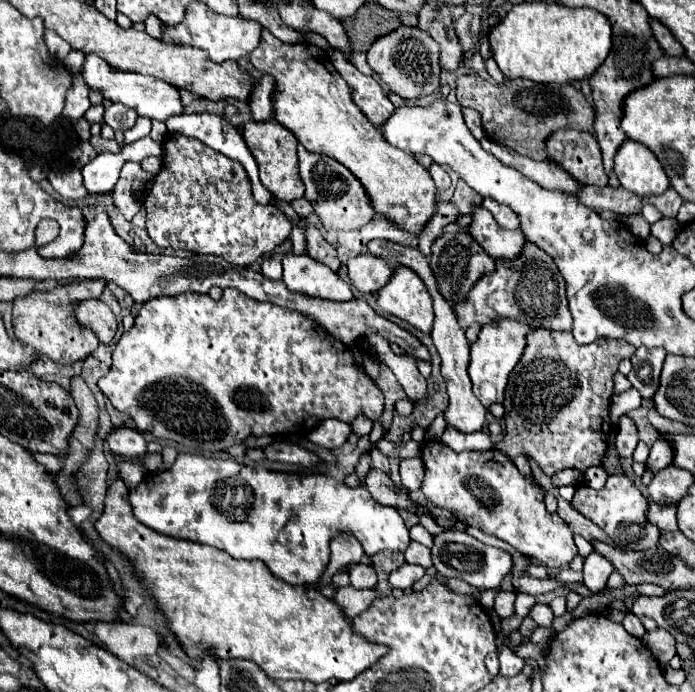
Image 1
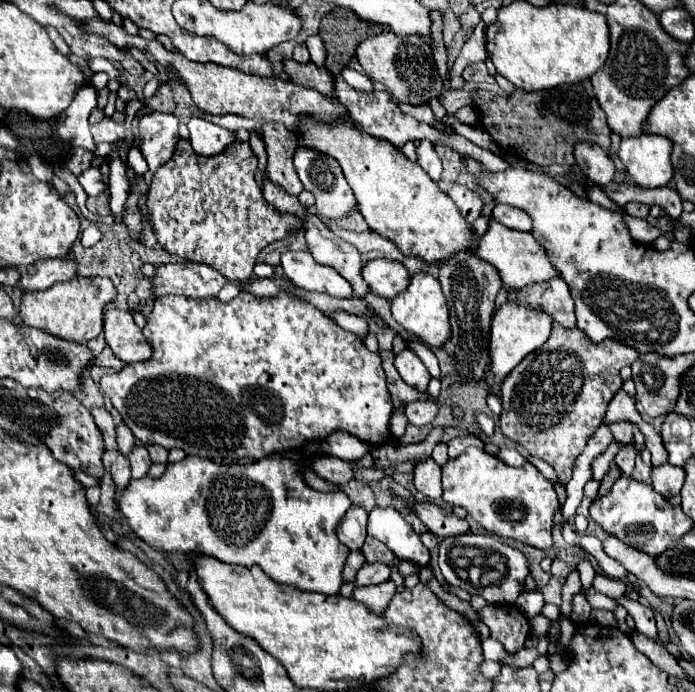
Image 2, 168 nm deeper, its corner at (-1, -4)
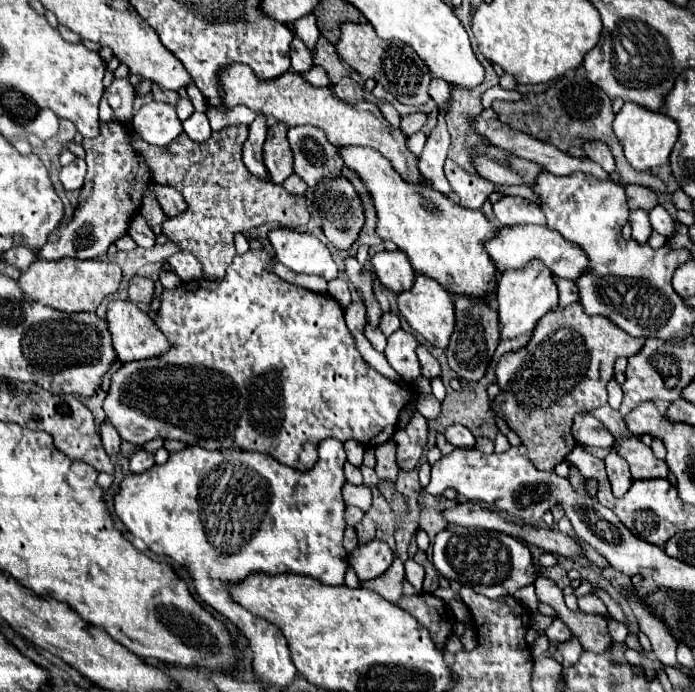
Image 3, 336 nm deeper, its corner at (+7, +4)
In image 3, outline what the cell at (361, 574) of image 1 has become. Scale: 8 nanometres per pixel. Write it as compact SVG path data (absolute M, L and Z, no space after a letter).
M380 540L362 544L348 556L348 562L356 570L360 580L378 578L380 574L384 574L388 570L392 560L394 560L392 550L388 548L388 544L384 544Z

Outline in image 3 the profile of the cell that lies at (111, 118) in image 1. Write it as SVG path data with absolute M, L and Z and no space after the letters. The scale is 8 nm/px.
M122 78L114 80L110 88L106 88L100 100L100 120L104 122L126 122L132 118L132 100L134 100L134 86Z

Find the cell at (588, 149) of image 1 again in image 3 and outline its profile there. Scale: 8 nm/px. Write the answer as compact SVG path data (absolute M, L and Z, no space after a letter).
M588 140L588 144L584 144L582 150L584 150L586 158L598 162L608 174L612 174L612 172L616 170L612 152L610 152L610 148L608 148L604 142L600 142L600 140Z

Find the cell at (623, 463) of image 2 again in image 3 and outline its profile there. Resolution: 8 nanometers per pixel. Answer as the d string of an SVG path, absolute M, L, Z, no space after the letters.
M610 452L604 458L604 462L606 462L606 472L608 472L608 478L612 482L614 494L622 496L630 488L630 484L632 484L628 462L624 462L624 458L618 456L618 452Z

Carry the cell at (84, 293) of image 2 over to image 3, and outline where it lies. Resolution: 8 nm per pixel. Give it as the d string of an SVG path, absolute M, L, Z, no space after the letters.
M62 258L58 262L36 260L26 272L20 274L18 284L22 292L38 304L56 308L60 312L94 312L108 294L118 290L120 280L122 272L116 264L104 260Z

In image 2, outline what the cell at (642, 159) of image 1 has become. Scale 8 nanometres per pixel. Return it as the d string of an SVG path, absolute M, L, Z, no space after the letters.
M640 134L622 138L618 156L634 182L642 188L666 186L672 170L672 140L660 134Z

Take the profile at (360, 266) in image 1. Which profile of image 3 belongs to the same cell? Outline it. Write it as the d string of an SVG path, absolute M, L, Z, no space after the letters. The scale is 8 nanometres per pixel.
M400 250L378 252L372 256L372 266L384 288L388 288L396 294L412 288L416 272L404 252L400 252Z

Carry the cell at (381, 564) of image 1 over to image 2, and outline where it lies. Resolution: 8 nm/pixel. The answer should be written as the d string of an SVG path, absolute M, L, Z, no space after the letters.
M366 538L364 546L362 546L362 552L366 556L366 562L384 562L384 564L390 564L394 554L376 538Z

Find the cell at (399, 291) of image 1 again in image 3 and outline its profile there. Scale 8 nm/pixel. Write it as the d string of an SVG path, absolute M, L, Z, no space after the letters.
M418 274L414 280L414 286L408 292L398 294L398 308L400 308L402 316L408 320L408 324L418 334L422 334L430 344L434 344L438 348L448 346L448 338L454 330L454 304L452 304L448 290L444 286L440 286L434 278Z

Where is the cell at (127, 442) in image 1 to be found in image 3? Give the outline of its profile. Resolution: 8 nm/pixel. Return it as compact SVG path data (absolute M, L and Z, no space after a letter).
M136 450L132 456L130 456L130 470L132 472L144 472L148 470L150 466L154 466L154 454L146 452L146 450Z

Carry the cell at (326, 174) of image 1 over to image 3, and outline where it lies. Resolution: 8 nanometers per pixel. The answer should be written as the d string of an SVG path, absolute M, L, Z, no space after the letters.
M294 126L288 130L288 142L294 154L294 172L310 188L316 188L320 178L340 176L342 158L338 156L336 146L326 140L322 130Z

